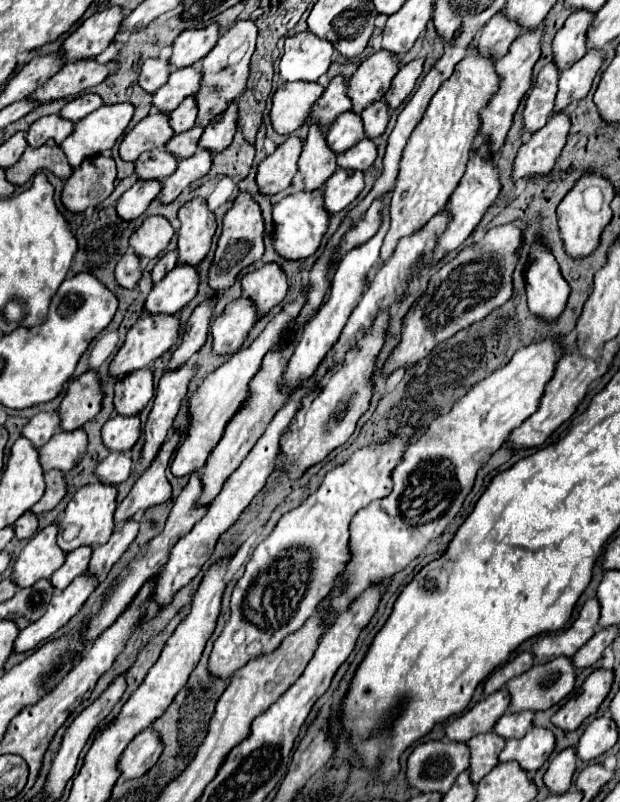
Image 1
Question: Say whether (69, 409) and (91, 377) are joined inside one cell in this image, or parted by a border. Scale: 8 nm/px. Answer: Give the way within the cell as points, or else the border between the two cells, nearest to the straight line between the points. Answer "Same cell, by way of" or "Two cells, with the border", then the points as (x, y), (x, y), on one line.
Same cell, by way of (83, 405), (89, 394)

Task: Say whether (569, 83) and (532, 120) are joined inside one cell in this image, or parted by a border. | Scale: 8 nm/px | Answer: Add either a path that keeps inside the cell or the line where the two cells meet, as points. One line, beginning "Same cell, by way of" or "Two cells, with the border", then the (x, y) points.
Two cells, with the border (552, 115), (556, 94), (558, 93), (558, 80), (561, 73)

